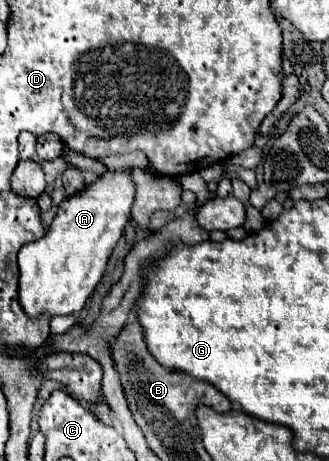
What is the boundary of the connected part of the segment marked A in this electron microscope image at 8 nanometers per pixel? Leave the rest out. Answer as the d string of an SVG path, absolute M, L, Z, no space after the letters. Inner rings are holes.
M122 167L122 169L108 169L106 173L98 175L98 179L90 185L86 185L82 191L66 197L60 207L58 213L52 221L52 225L48 227L48 233L36 241L36 243L28 243L20 249L18 253L18 265L20 265L20 289L18 289L18 297L20 297L20 305L24 307L24 311L28 315L40 315L40 313L48 313L48 315L76 315L82 311L86 299L92 295L92 291L96 289L96 285L100 283L106 263L118 243L118 239L122 237L124 225L130 219L130 209L132 209L132 201L134 201L134 193L136 193L136 185L132 181L132 167Z

